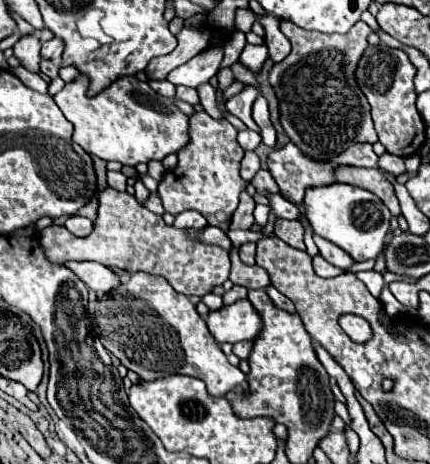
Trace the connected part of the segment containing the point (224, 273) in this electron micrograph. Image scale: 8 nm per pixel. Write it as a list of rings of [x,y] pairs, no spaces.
[[[111,187],[99,189],[99,209],[93,233],[85,239],[75,237],[63,225],[51,225],[39,233],[45,253],[55,263],[65,261],[99,261],[107,267],[119,267],[127,273],[145,271],[161,275],[169,285],[183,295],[203,297],[213,287],[223,285],[229,279],[229,253],[219,245],[209,245],[187,235],[185,229],[167,225],[161,215],[147,211],[133,195],[115,191]]]

